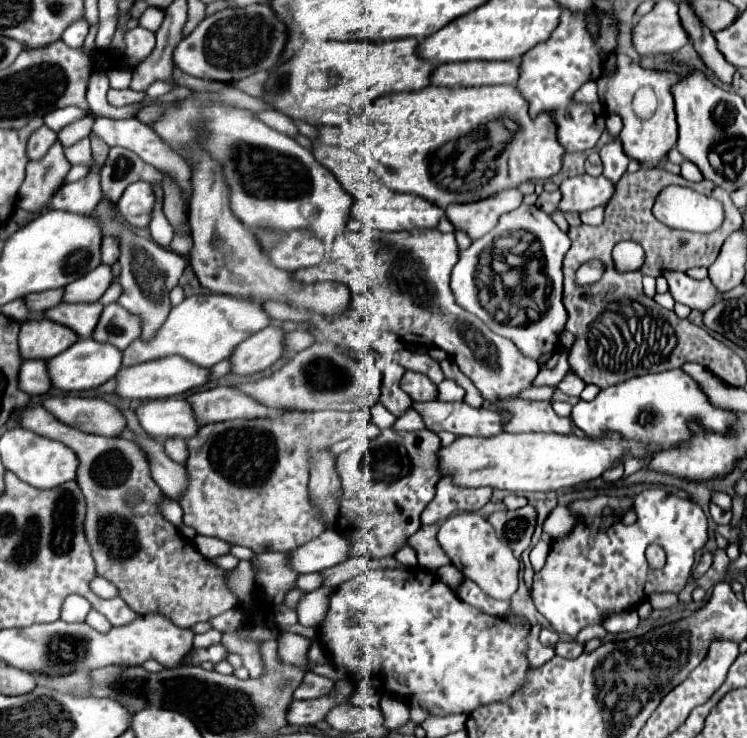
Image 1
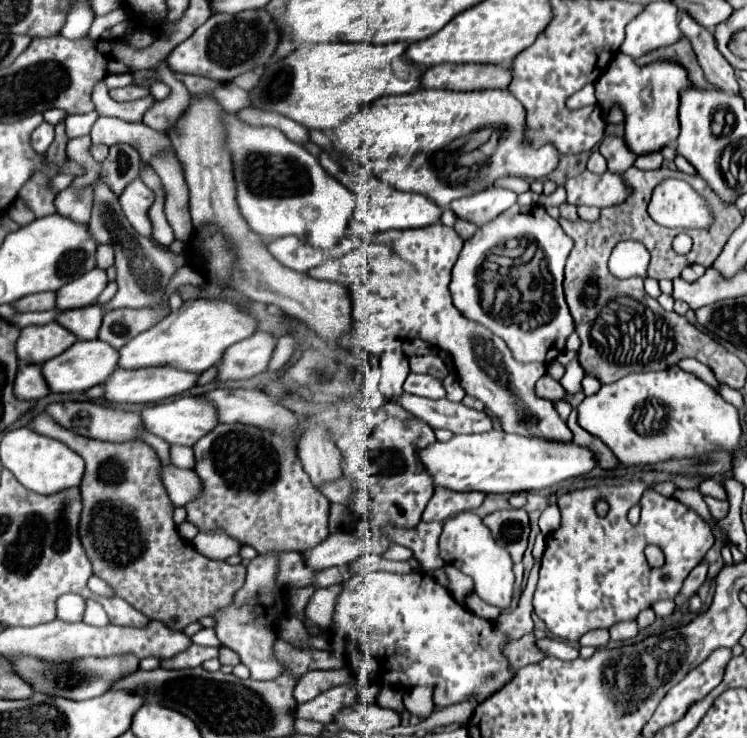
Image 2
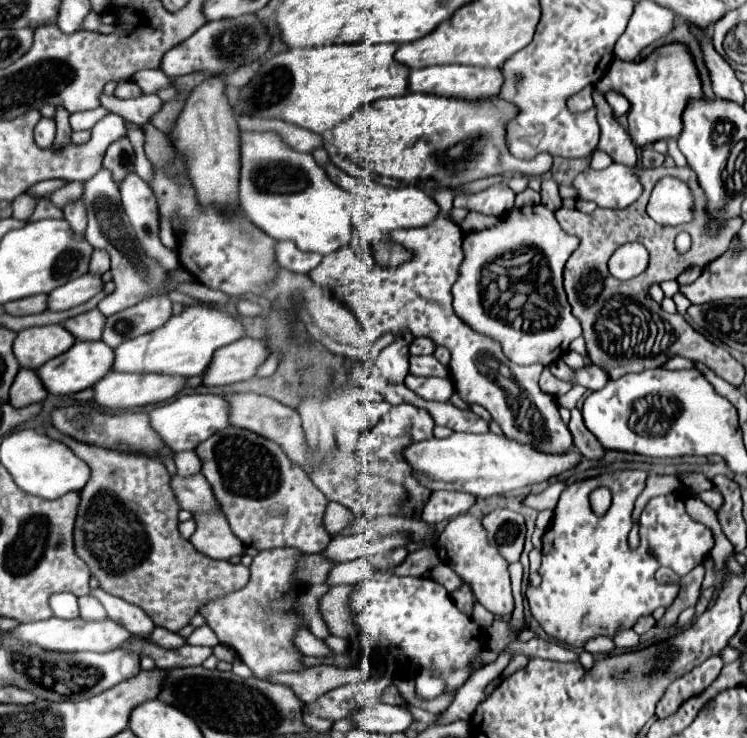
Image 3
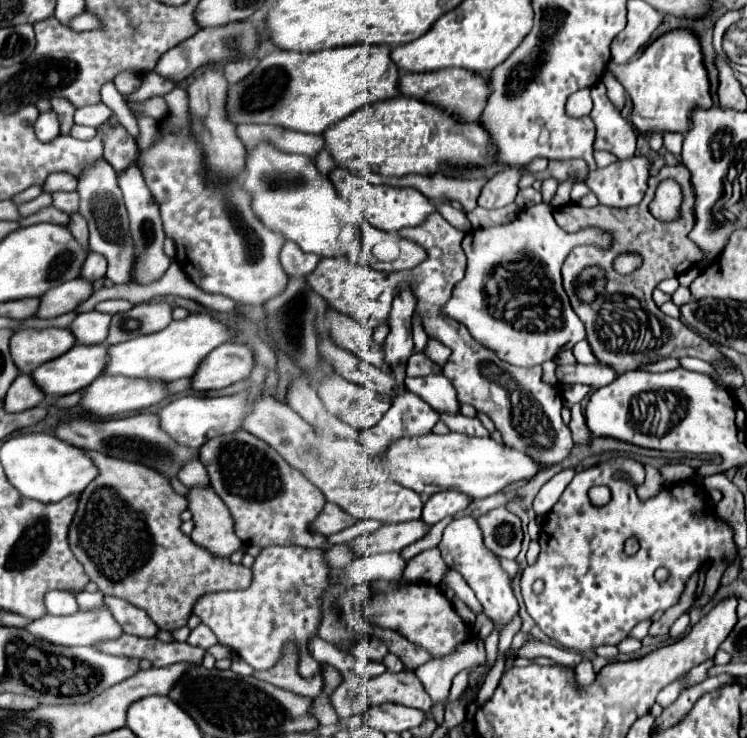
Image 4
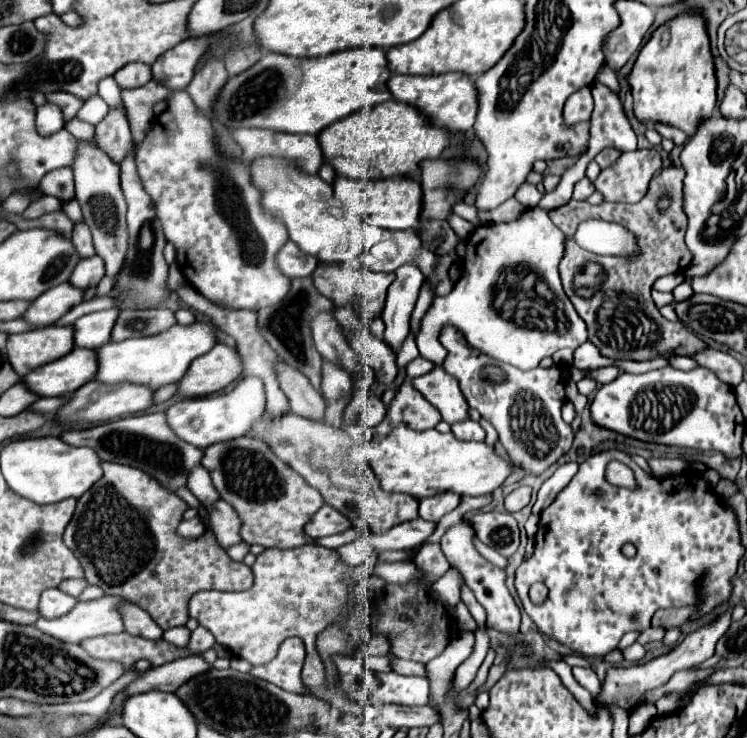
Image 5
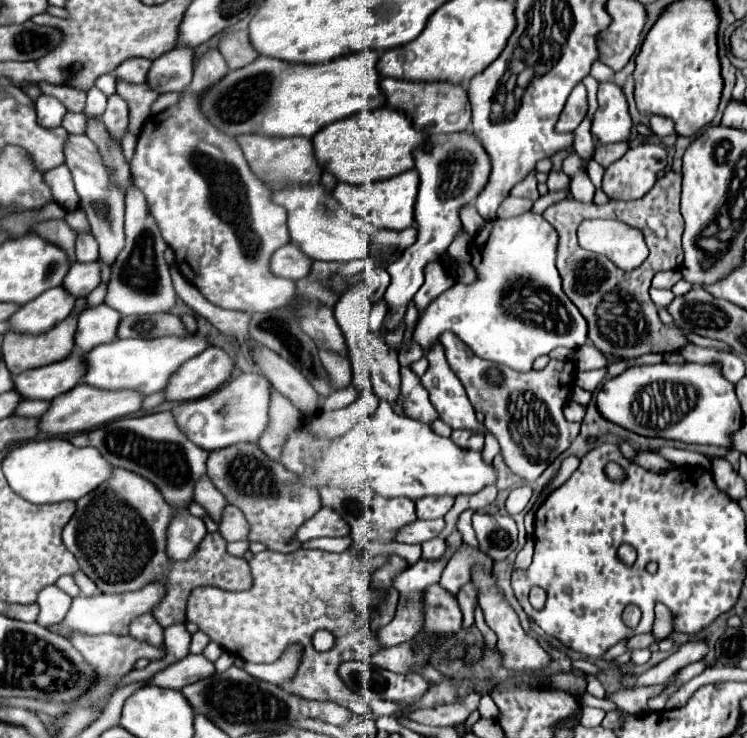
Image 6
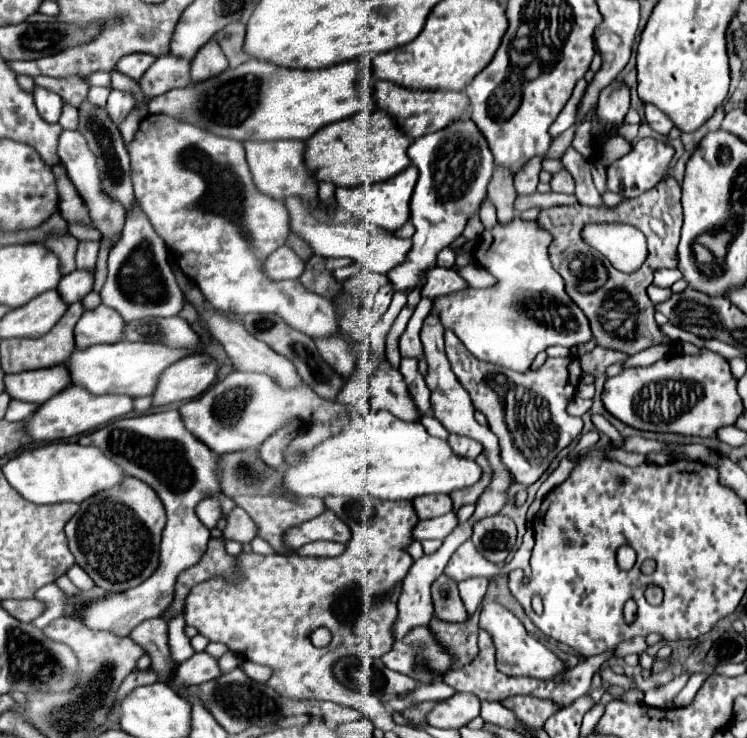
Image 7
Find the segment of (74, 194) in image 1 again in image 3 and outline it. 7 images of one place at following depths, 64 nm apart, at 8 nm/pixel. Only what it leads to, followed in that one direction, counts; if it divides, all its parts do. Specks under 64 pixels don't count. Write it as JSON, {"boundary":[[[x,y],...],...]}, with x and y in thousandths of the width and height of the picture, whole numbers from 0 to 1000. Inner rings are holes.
{"boundary":[[[110,271],[91,276],[86,282],[86,295],[88,295],[88,301],[96,306],[96,312],[102,317],[112,320],[112,314],[115,314],[115,298],[112,298],[112,276],[110,276]]]}

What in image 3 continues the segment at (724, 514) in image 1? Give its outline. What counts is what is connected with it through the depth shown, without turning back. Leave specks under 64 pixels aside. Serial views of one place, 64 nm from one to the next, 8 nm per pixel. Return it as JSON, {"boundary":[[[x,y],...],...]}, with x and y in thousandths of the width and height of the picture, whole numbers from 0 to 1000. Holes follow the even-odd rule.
{"boundary":[[[959,663],[942,665],[936,669],[936,673],[956,692],[961,692],[969,680],[968,672]]]}

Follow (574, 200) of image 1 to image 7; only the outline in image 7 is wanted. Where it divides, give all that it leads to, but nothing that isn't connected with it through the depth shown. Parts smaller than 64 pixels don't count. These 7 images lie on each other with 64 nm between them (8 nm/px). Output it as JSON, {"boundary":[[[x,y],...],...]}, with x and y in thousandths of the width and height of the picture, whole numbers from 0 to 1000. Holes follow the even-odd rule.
{"boundary":[[[857,187],[854,192],[849,192],[846,203],[838,211],[814,225],[814,257],[833,263],[838,268],[851,268],[892,241],[900,214],[902,214],[902,201],[897,195],[884,192],[878,187]]]}

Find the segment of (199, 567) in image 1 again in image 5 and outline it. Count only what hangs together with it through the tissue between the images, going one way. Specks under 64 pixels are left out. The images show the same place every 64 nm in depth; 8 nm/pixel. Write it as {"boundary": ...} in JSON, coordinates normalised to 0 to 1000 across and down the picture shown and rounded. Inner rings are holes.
{"boundary":[[[139,626],[139,648],[131,650],[131,656],[126,656],[112,672],[107,672],[104,683],[102,683],[102,694],[94,705],[94,710],[88,713],[88,721],[86,721],[86,737],[99,748],[99,753],[107,759],[110,770],[112,770],[112,778],[115,778],[115,786],[120,791],[129,791],[139,799],[139,805],[150,805],[150,808],[163,808],[163,810],[171,810],[174,816],[190,821],[193,827],[201,829],[201,835],[206,837],[206,843],[225,854],[225,851],[233,851],[233,848],[246,848],[252,843],[252,813],[254,808],[265,799],[311,799],[311,802],[319,802],[319,799],[332,799],[337,794],[337,770],[329,767],[327,762],[316,762],[311,759],[303,745],[297,740],[292,740],[288,728],[282,721],[274,721],[264,732],[241,732],[236,726],[236,710],[244,705],[244,696],[246,691],[252,688],[252,683],[238,675],[236,669],[225,667],[220,659],[214,659],[209,650],[203,650],[203,645],[198,645],[195,640],[187,640],[185,634],[171,634],[171,631],[163,631],[163,629],[150,629],[150,626]]]}

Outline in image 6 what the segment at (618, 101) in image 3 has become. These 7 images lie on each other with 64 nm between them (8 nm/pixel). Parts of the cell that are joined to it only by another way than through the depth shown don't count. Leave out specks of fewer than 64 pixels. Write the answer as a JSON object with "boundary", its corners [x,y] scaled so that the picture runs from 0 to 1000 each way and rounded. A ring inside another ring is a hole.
{"boundary":[[[798,81],[795,87],[793,87],[793,98],[790,98],[801,111],[822,111],[819,106],[822,106],[822,98],[814,92],[814,89],[809,89],[803,81]]]}

